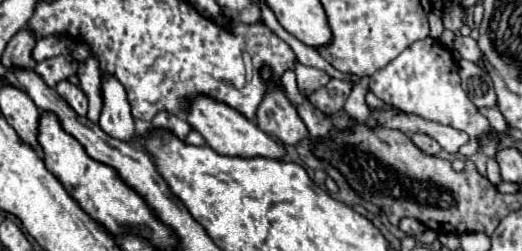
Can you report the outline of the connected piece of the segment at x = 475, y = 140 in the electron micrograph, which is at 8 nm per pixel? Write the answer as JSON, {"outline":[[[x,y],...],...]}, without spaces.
{"outline":[[[425,37],[409,45],[401,55],[397,55],[389,65],[385,65],[385,69],[379,69],[369,77],[369,89],[379,99],[405,113],[413,113],[429,121],[437,121],[441,125],[467,131],[471,139],[467,145],[459,149],[459,155],[463,157],[471,157],[481,149],[479,139],[485,133],[493,135],[493,127],[489,125],[489,121],[477,111],[477,107],[469,101],[467,93],[461,89],[453,53],[437,39]]]}

